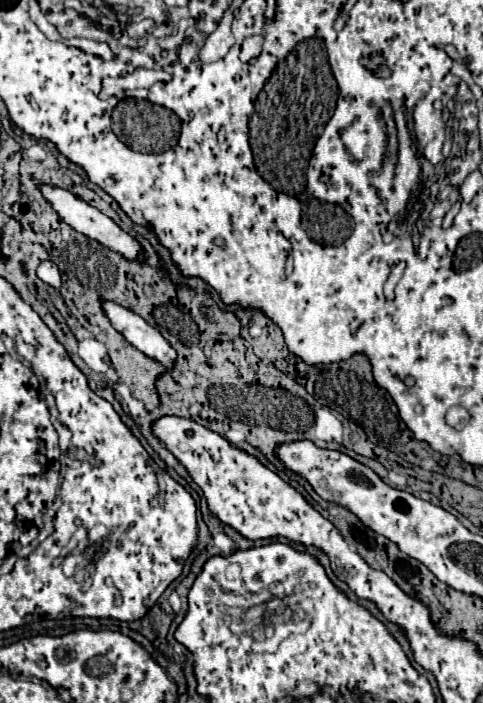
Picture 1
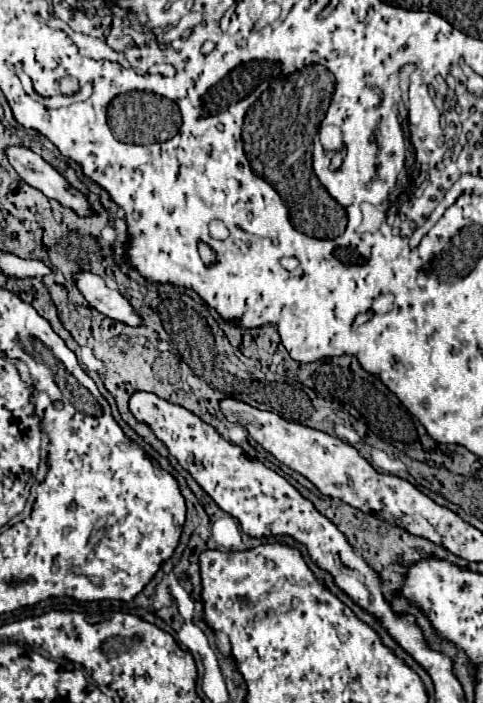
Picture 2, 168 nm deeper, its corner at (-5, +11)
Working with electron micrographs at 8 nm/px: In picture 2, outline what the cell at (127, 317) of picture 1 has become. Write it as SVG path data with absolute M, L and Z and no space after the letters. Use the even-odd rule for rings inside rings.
M77 273L77 287L85 295L91 307L95 307L99 313L121 321L129 327L141 327L143 319L133 309L133 305L119 293L105 285L105 281L99 275L93 273Z

